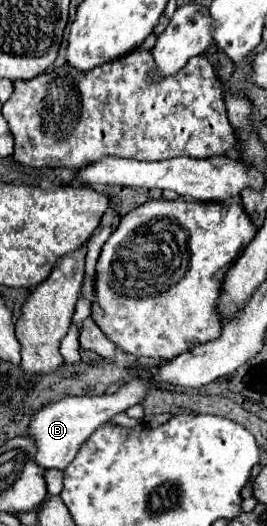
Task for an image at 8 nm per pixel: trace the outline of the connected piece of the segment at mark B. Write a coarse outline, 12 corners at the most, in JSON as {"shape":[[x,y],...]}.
{"shape":[[150,381],[66,397],[28,425],[40,467],[64,469],[88,435],[138,405]]}

